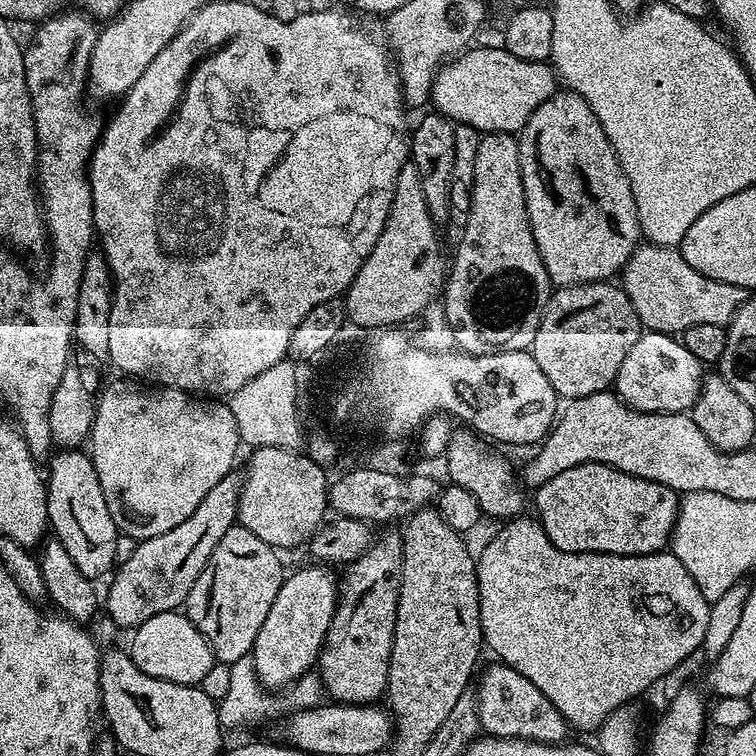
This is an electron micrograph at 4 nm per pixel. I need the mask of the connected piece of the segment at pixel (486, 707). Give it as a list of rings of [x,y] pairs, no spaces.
[[[499,662],[479,673],[474,684],[480,727],[487,735],[501,736],[504,740],[533,740],[543,744],[559,744],[569,735],[568,723],[554,710],[554,702],[518,670]]]

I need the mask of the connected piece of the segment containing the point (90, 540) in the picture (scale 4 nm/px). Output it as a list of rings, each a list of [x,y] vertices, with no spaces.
[[[60,450],[57,453],[56,457],[53,455],[47,461],[48,468],[46,464],[48,522],[51,531],[55,539],[66,546],[66,554],[70,554],[74,566],[78,566],[86,578],[95,581],[99,576],[107,577],[118,560],[118,529],[114,518],[110,518],[110,506],[106,506],[106,494],[102,494],[102,482],[98,482],[92,457],[84,450]]]

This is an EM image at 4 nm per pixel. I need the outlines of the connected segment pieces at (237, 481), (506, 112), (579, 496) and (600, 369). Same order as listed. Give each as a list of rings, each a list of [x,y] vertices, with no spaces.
[[[236,474],[222,478],[222,482],[218,482],[218,486],[198,502],[198,510],[194,510],[186,522],[178,522],[178,526],[174,526],[174,530],[166,530],[166,534],[139,541],[134,554],[119,561],[111,577],[108,600],[106,596],[106,612],[108,608],[109,618],[118,627],[136,629],[156,614],[177,611],[187,601],[194,582],[198,582],[198,574],[202,574],[210,554],[214,554],[214,546],[218,546],[226,530],[237,523],[241,483],[241,477]]]
[[[498,46],[498,48],[476,47],[469,47],[459,56],[454,56],[440,65],[436,81],[432,84],[431,103],[441,116],[448,117],[456,124],[474,126],[481,134],[489,132],[519,133],[520,129],[526,126],[530,114],[534,114],[534,110],[538,110],[538,106],[542,106],[542,102],[549,100],[558,91],[558,77],[551,63],[523,61],[522,58],[516,58],[514,54],[508,52],[504,46]]]
[[[579,464],[570,470],[562,470],[562,474],[535,489],[534,496],[535,515],[558,550],[619,556],[665,551],[681,502],[674,490],[605,464]]]
[[[601,282],[599,284],[569,284],[560,286],[553,291],[548,297],[548,305],[544,311],[542,322],[538,326],[538,334],[534,334],[534,342],[531,346],[531,354],[534,362],[538,362],[538,366],[542,370],[542,374],[546,374],[546,378],[550,381],[550,386],[554,386],[557,397],[563,398],[565,401],[577,400],[586,394],[598,394],[599,392],[607,392],[616,383],[616,375],[618,374],[618,366],[622,366],[622,362],[626,358],[626,354],[630,354],[634,342],[638,342],[642,325],[638,314],[634,310],[634,306],[630,302],[630,298],[625,294],[623,287],[616,282]]]

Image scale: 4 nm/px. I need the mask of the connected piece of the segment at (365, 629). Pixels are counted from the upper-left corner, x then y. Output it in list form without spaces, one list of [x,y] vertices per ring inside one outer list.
[[[388,532],[381,540],[373,539],[369,548],[343,569],[334,618],[318,661],[323,691],[337,704],[376,704],[388,691],[388,659],[394,646],[403,561],[401,533]]]

